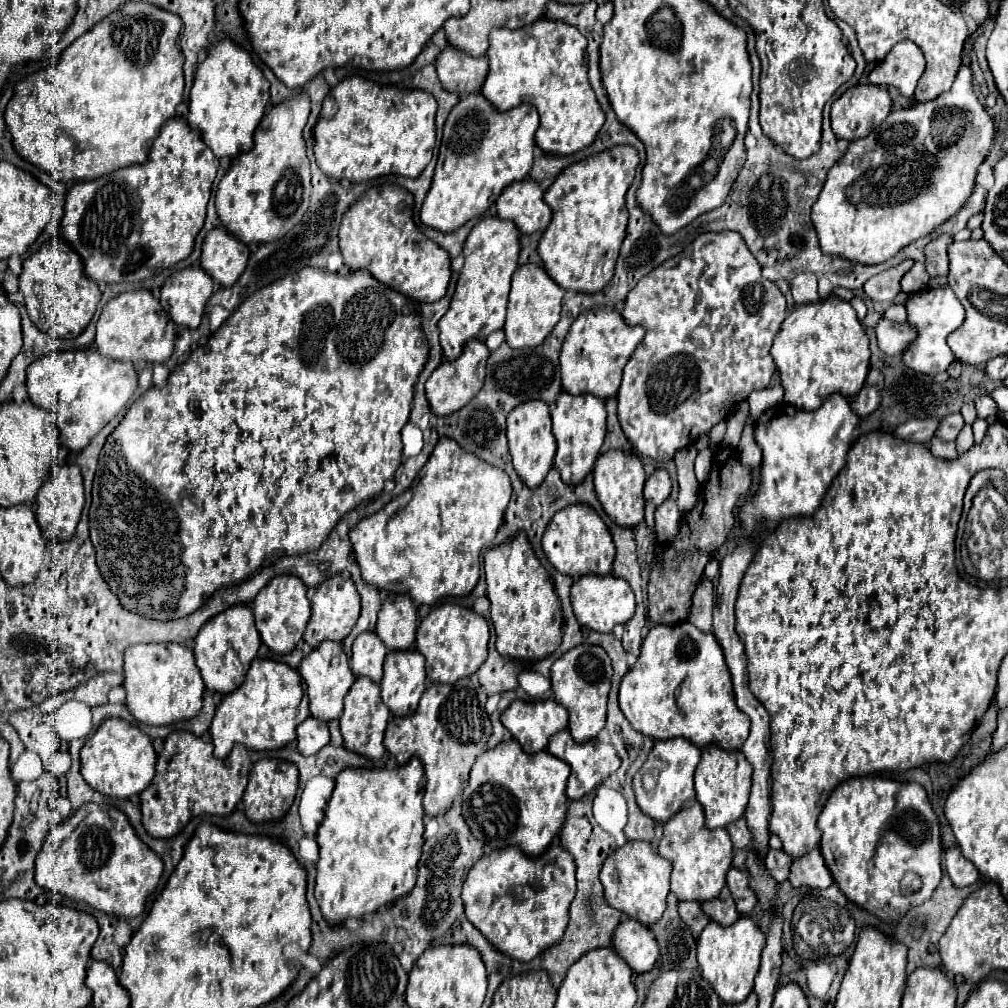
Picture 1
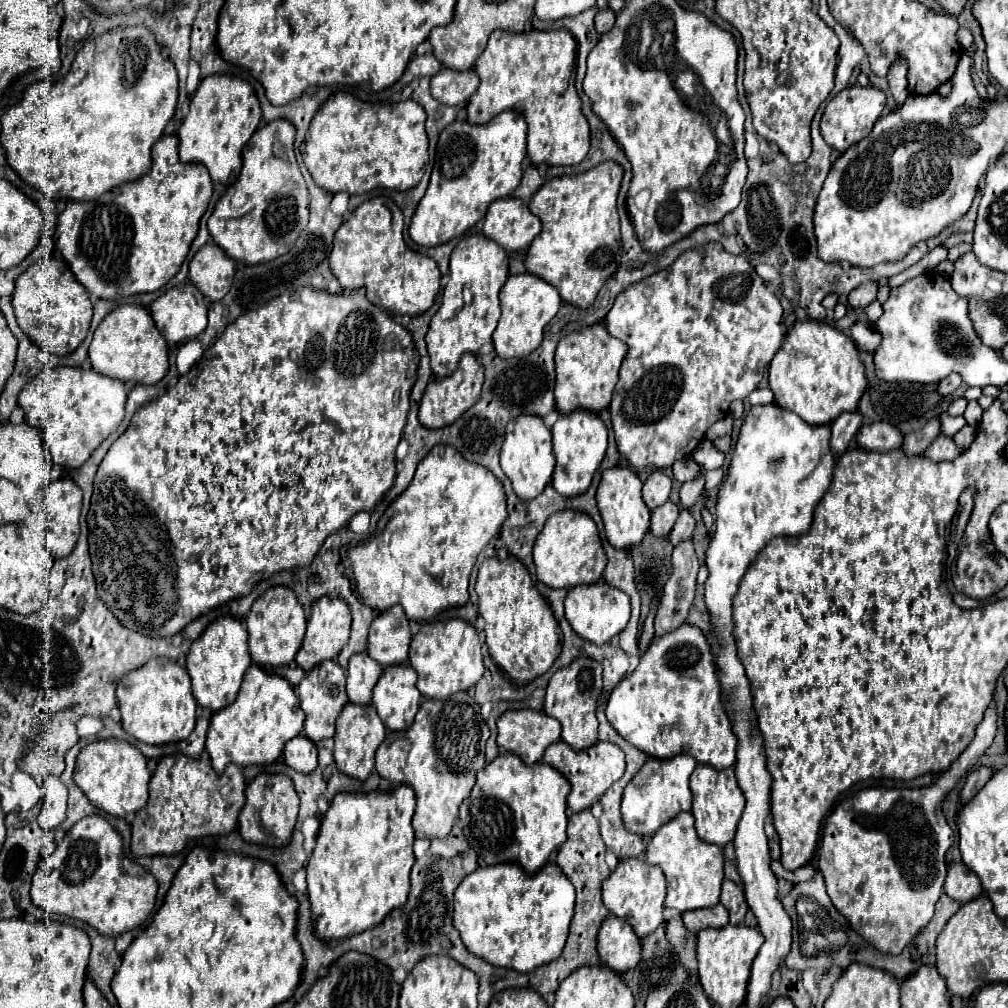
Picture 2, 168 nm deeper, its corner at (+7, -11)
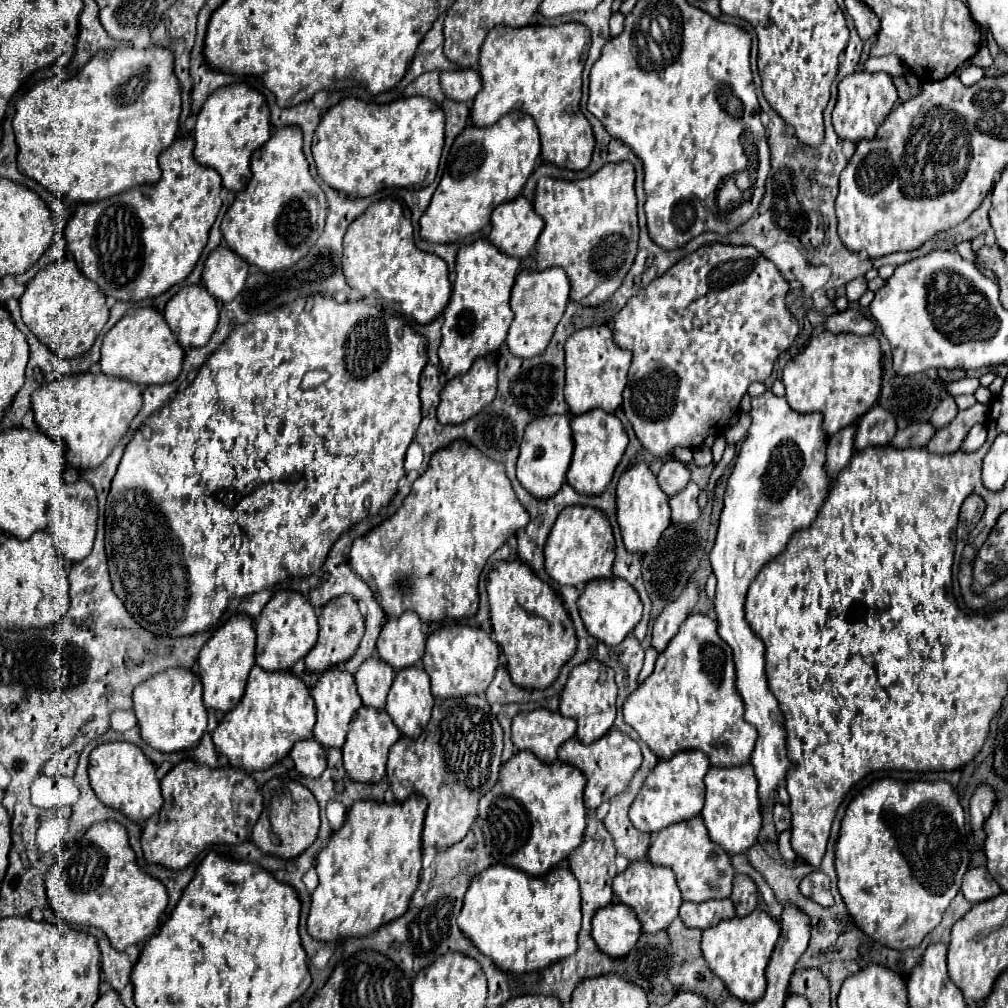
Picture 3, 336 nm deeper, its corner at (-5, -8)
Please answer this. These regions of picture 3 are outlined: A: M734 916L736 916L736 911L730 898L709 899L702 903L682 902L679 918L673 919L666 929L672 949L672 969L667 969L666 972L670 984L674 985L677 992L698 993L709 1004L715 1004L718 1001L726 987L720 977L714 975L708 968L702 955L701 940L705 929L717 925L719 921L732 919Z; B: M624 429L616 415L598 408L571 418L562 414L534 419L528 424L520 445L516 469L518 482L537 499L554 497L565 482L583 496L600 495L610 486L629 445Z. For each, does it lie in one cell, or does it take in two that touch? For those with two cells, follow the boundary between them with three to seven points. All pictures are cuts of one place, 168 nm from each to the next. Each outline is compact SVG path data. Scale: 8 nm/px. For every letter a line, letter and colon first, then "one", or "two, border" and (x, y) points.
A: two, border (678, 918), (687, 926), (698, 928), (702, 932)
B: two, border (571, 418), (569, 426), (573, 450), (569, 467), (565, 474), (567, 481)

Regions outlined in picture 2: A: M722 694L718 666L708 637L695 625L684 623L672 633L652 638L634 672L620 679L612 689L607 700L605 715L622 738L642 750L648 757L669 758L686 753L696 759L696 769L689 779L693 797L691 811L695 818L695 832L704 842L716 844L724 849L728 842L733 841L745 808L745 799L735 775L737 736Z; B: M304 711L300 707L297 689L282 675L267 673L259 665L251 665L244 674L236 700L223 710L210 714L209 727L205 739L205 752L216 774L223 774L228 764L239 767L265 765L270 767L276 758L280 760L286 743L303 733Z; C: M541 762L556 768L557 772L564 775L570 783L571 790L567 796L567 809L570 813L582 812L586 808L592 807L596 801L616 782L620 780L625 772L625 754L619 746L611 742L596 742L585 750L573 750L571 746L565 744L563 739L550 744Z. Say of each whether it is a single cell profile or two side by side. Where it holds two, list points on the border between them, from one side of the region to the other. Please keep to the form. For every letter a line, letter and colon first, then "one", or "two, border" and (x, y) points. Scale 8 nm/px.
A: two, border (697, 763), (705, 763), (717, 769), (734, 767)
B: one
C: one

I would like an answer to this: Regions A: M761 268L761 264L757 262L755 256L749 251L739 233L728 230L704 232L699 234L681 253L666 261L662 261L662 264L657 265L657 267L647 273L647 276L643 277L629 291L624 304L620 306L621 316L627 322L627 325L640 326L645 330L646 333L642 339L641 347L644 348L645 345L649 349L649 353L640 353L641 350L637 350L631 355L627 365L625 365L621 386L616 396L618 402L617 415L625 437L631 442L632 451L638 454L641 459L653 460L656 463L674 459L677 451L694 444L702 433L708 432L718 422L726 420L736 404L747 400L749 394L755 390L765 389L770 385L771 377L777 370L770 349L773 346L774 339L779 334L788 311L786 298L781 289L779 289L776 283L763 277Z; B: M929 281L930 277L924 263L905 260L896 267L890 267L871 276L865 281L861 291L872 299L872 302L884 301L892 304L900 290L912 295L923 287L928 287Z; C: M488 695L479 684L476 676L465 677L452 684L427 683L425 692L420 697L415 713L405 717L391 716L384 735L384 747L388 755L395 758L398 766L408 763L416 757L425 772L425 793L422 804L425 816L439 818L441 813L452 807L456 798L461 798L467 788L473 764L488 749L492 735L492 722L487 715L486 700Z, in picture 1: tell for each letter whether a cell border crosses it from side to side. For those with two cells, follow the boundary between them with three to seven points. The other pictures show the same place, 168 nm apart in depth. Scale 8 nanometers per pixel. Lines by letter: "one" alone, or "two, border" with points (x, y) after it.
A: one
B: two, border (913, 262), (899, 282), (901, 289)
C: one

